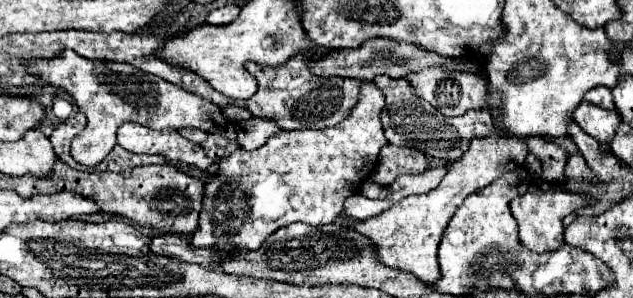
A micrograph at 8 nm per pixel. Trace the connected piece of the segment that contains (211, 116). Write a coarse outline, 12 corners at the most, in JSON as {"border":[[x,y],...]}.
{"border":[[63,51],[29,63],[87,117],[73,159],[95,167],[129,121],[237,139],[221,107],[127,63]]}

